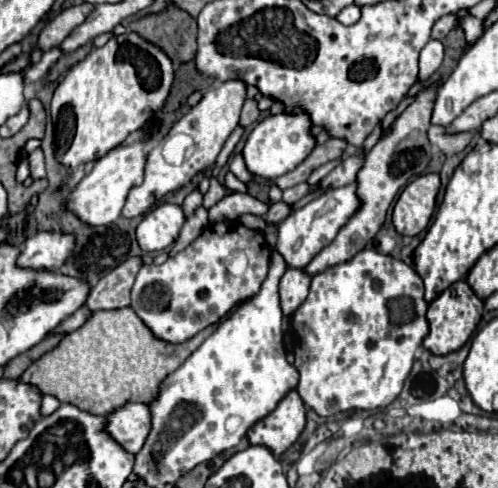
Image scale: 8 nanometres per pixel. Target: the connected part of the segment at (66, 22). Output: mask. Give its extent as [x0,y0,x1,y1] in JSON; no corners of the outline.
[38,2,92,50]

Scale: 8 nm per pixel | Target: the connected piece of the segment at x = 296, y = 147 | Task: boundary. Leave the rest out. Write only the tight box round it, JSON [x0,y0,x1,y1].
[242,112,314,180]

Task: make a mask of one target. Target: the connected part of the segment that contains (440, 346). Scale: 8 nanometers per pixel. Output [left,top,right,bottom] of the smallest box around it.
[424,280,482,354]

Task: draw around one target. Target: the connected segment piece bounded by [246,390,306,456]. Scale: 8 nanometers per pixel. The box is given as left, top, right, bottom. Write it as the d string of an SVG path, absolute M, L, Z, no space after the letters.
M292 390L280 400L276 410L270 412L264 420L256 422L246 436L252 446L266 446L274 456L280 456L298 440L304 424L304 402L298 392Z

